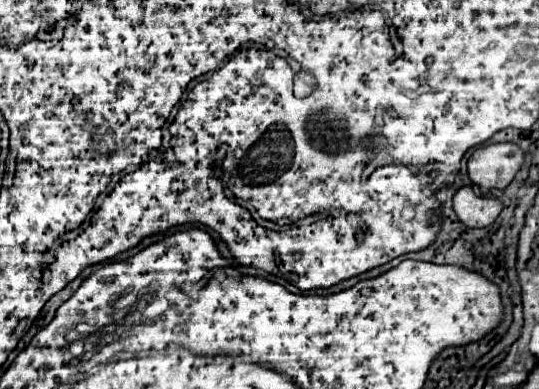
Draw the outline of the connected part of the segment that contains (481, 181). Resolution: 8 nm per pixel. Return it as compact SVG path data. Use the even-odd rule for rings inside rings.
M493 143L479 147L467 163L469 179L483 191L505 189L523 163L523 151L513 143Z

